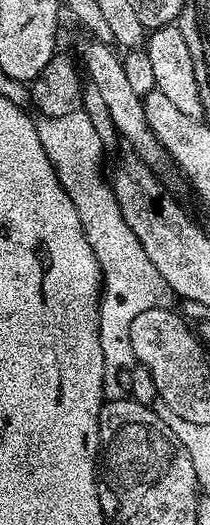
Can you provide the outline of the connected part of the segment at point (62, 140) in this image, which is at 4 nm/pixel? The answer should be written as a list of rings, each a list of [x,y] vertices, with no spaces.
[[[79,109],[58,118],[38,117],[36,124],[43,152],[47,152],[59,176],[59,184],[63,184],[67,196],[71,196],[75,204],[75,212],[79,212],[79,224],[83,224],[87,244],[91,244],[91,252],[95,252],[103,275],[101,300],[97,307],[99,348],[103,348],[105,397],[112,400],[119,394],[116,386],[117,370],[132,367],[135,362],[131,348],[131,320],[135,320],[139,312],[147,312],[147,308],[162,305],[164,298],[161,297],[167,294],[167,287],[155,264],[147,260],[143,244],[135,240],[135,232],[131,232],[127,220],[121,215],[112,185],[106,179],[105,182],[101,179],[103,149],[99,135],[85,111]]]

